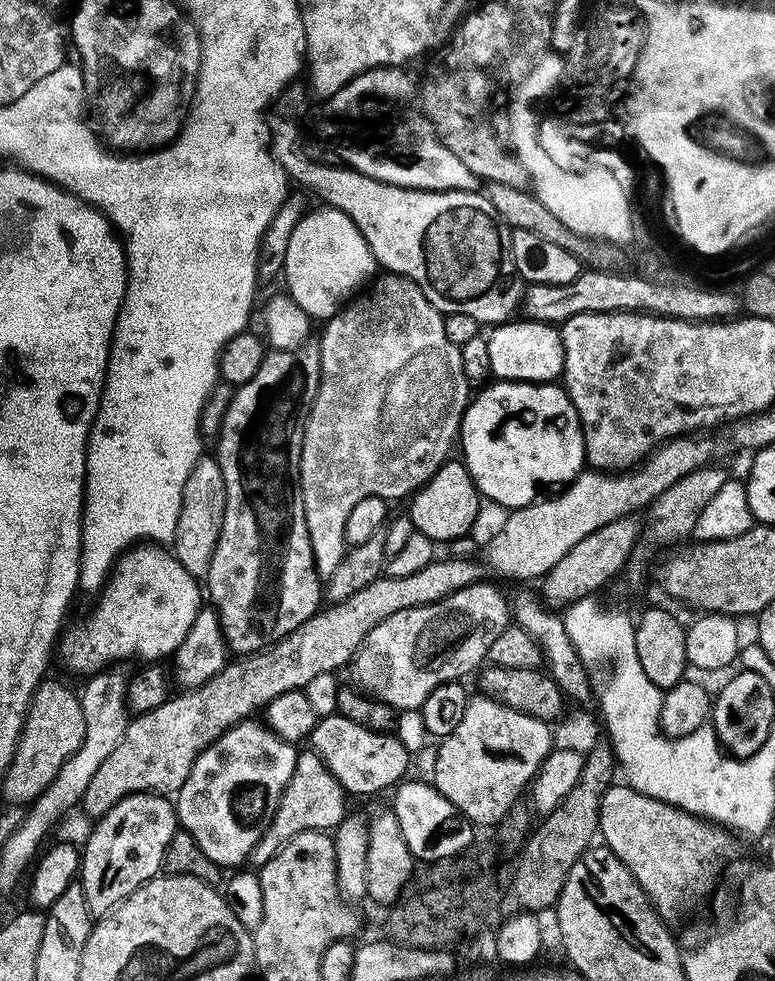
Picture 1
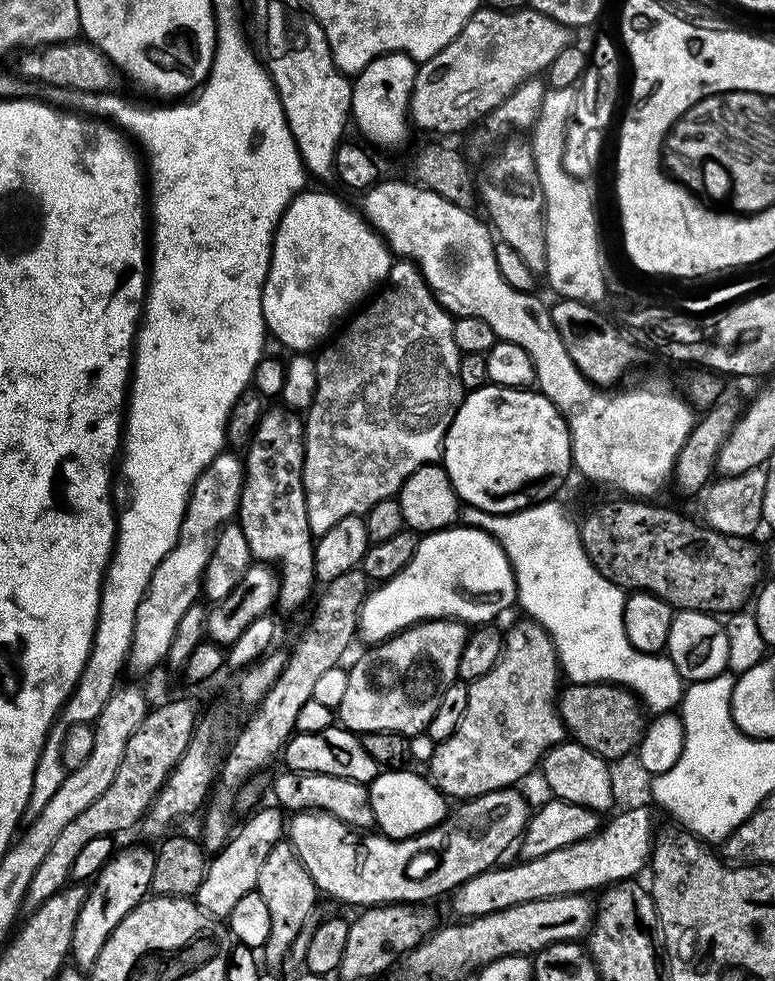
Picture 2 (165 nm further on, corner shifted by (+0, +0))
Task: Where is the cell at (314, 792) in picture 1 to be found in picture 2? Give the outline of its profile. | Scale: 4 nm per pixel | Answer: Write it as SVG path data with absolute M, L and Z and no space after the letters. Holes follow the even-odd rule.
M257 807L252 813L257 812L241 828L239 825L229 835L228 843L209 859L202 886L198 886L194 899L212 916L227 918L230 910L234 910L234 906L245 894L256 891L258 870L262 870L262 862L266 862L270 850L275 844L281 843L286 832L285 813L279 807L271 807Z

